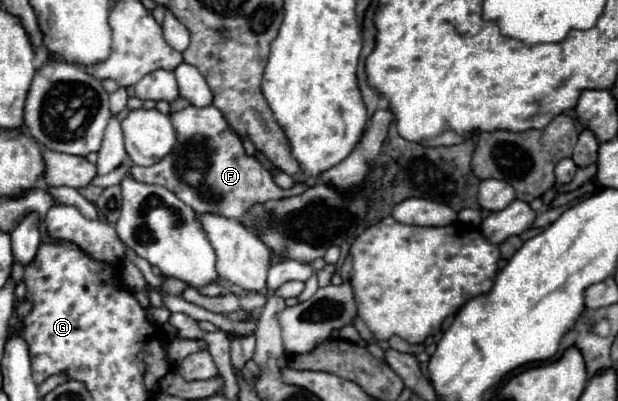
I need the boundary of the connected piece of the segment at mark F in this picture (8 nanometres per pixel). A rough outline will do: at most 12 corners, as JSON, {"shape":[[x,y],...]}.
{"shape":[[218,108],[170,114],[152,166],[96,176],[166,186],[198,214],[242,220],[306,190],[276,186]]}

